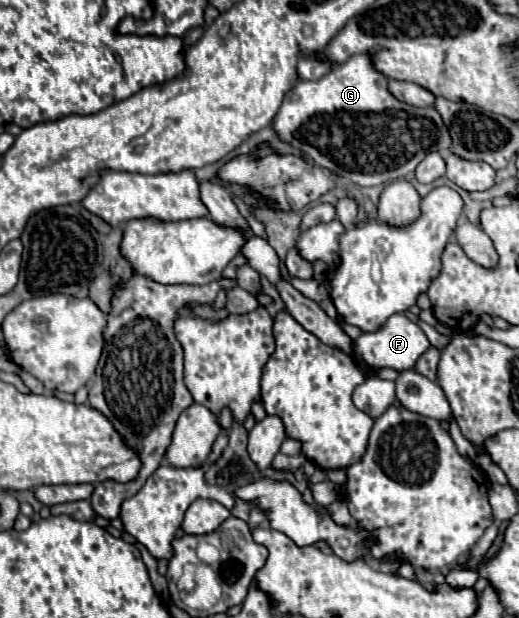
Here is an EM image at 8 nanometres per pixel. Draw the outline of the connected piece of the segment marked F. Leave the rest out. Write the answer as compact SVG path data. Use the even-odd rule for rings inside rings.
M394 314L388 322L370 334L362 334L354 340L354 356L360 362L366 362L372 368L392 368L392 370L410 370L416 366L416 360L430 348L430 340L418 324L414 324L406 314Z

